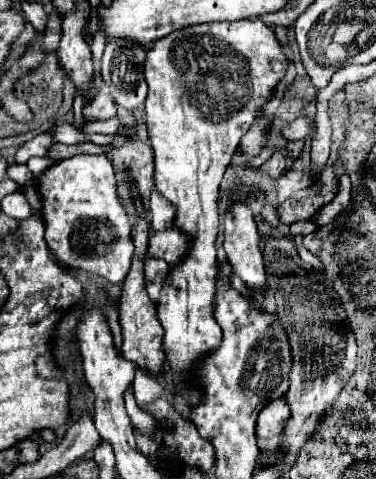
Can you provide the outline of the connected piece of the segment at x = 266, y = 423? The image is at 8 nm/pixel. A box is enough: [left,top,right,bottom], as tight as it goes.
[257,398,289,436]

